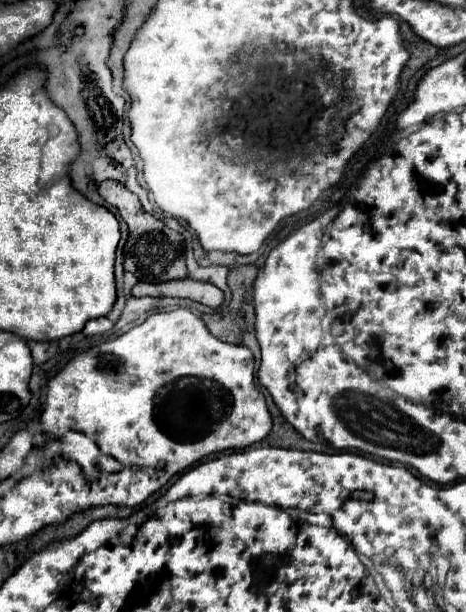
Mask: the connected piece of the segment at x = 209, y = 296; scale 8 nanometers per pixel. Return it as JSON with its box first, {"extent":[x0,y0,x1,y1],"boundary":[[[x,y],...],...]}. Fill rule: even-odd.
{"extent":[131,279,223,307],"boundary":[[[175,279],[167,283],[137,283],[131,291],[135,297],[185,297],[207,307],[219,307],[223,303],[223,291],[211,283],[195,281],[195,279]]]}

